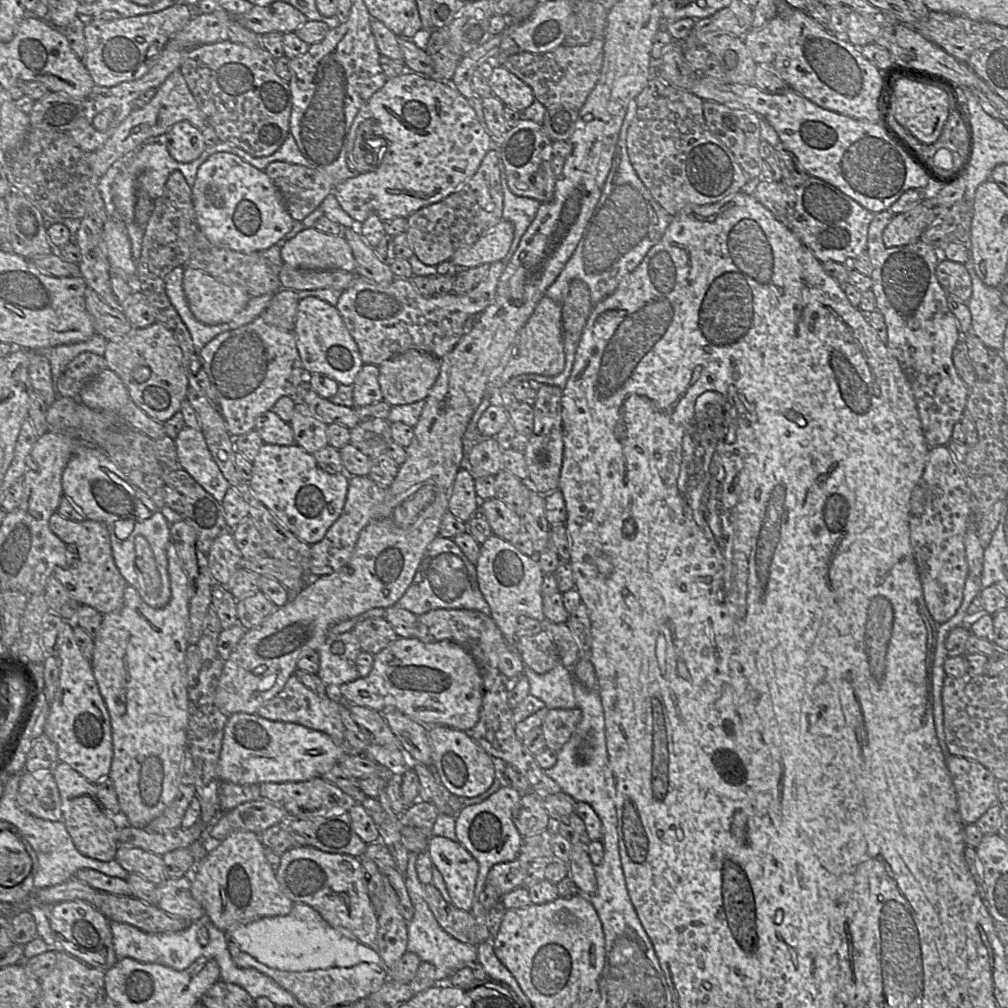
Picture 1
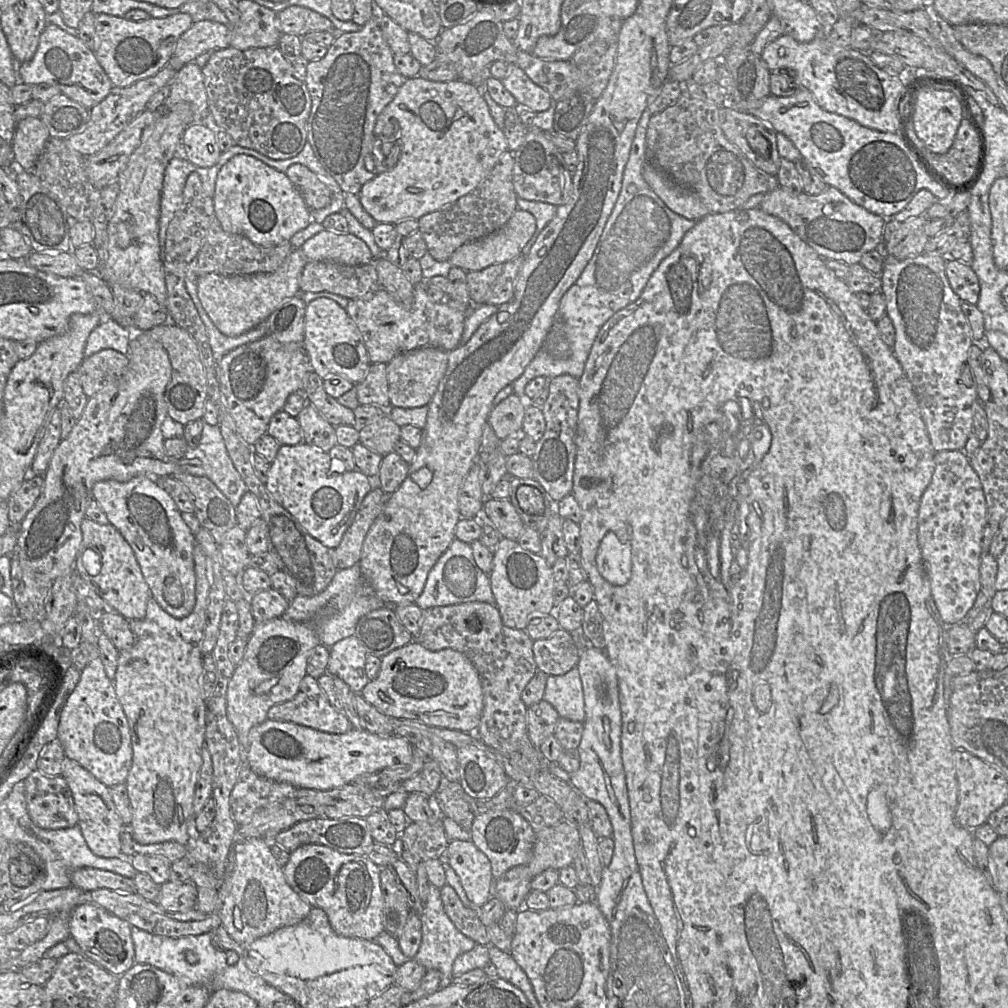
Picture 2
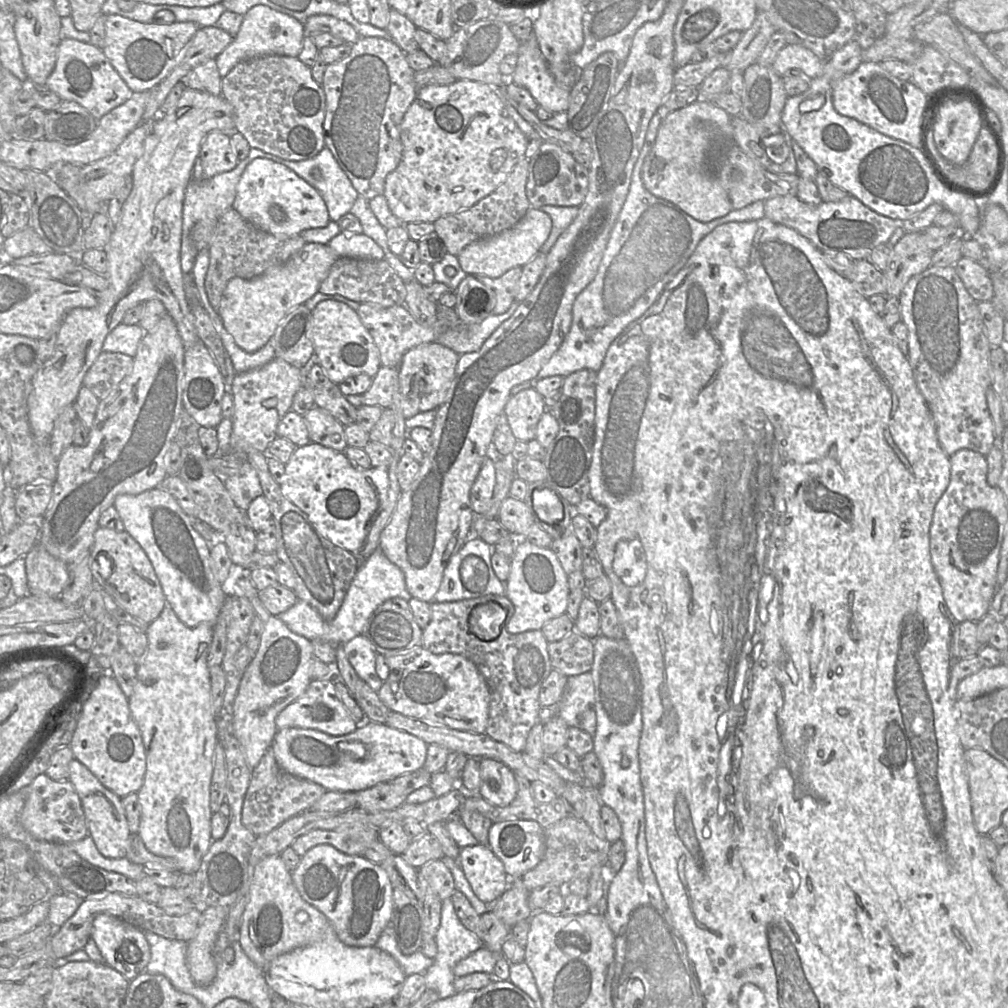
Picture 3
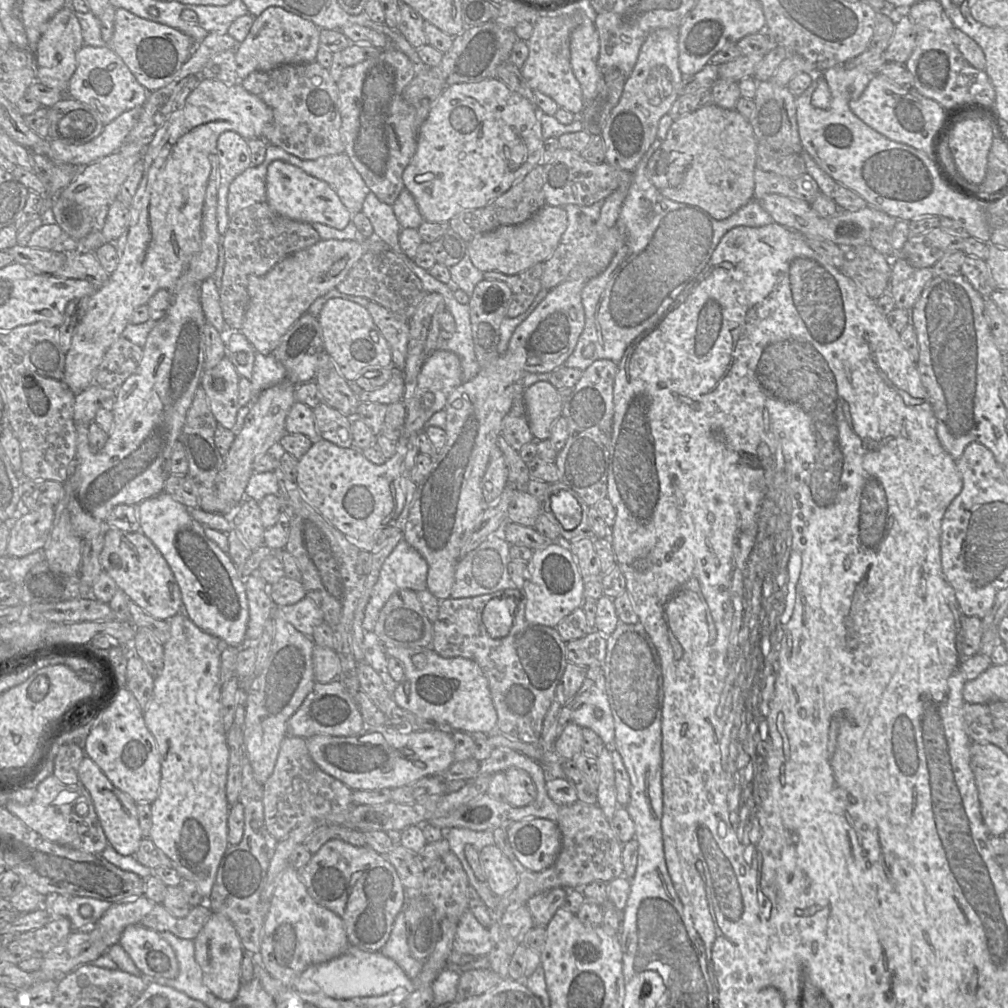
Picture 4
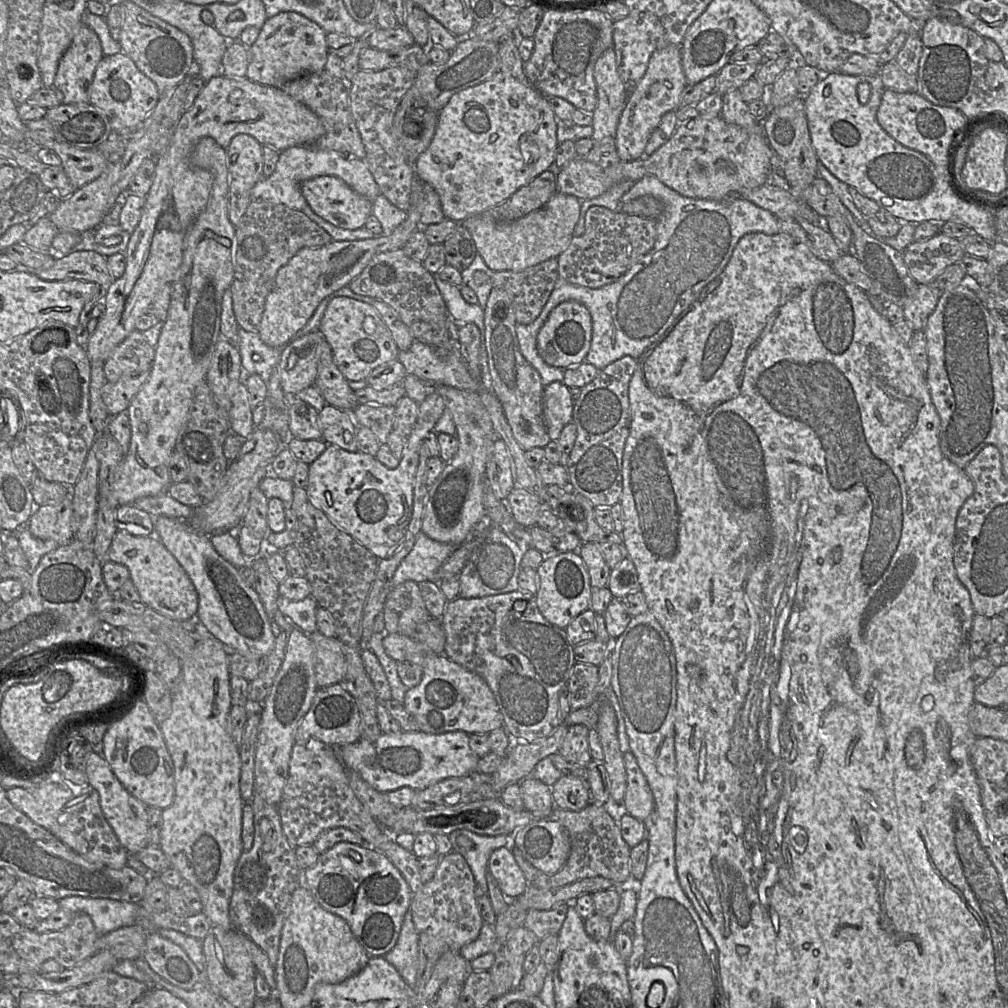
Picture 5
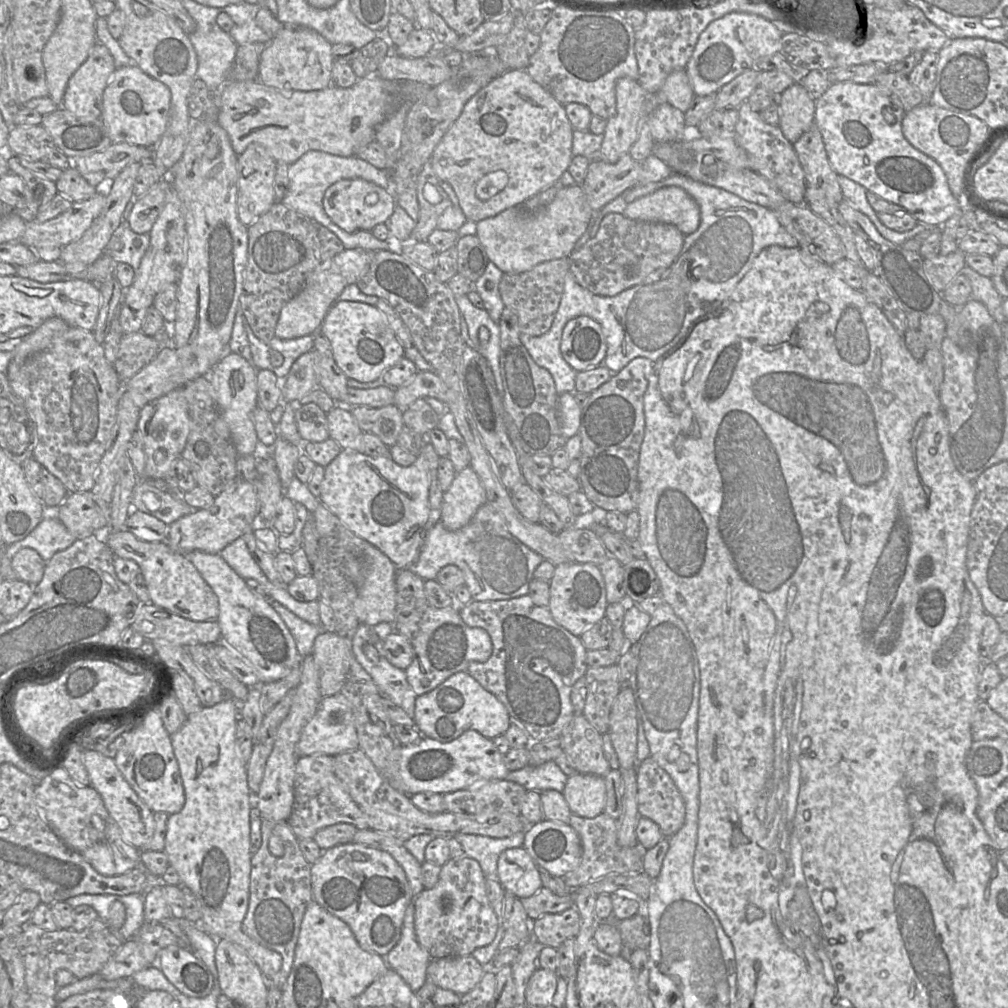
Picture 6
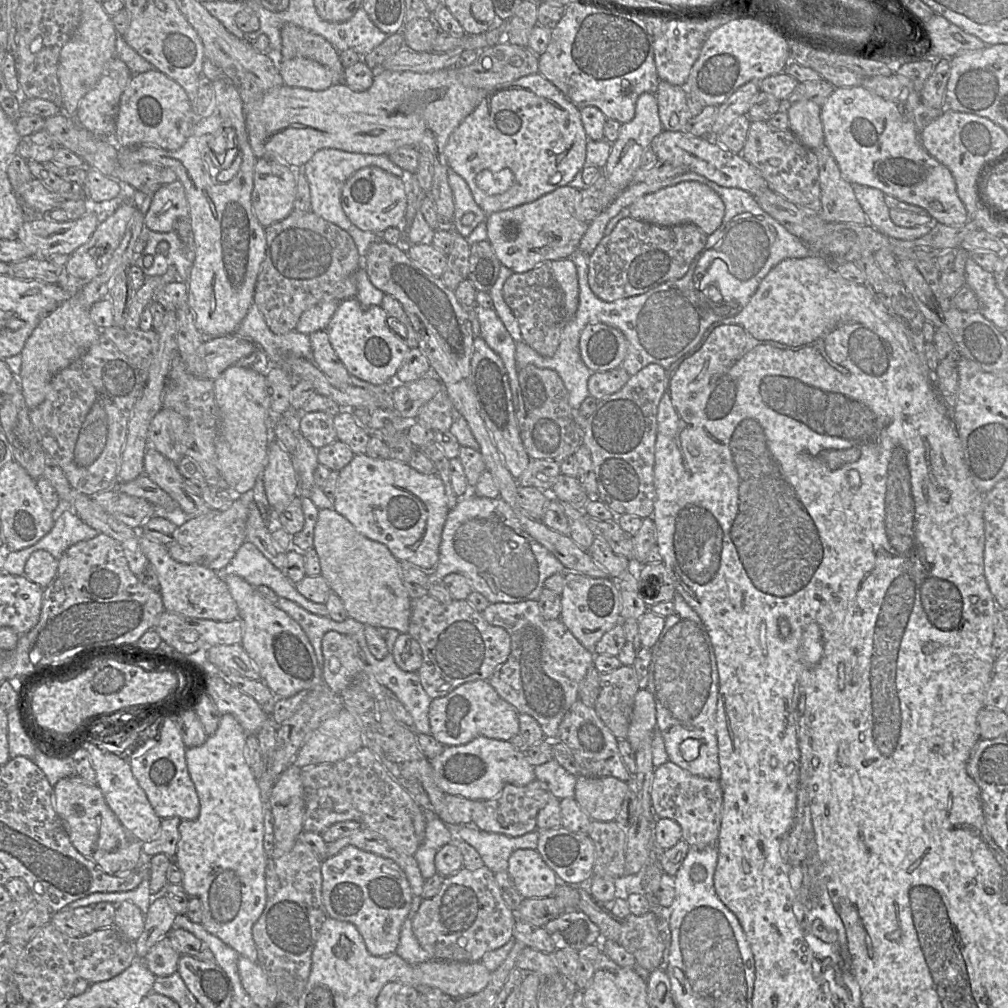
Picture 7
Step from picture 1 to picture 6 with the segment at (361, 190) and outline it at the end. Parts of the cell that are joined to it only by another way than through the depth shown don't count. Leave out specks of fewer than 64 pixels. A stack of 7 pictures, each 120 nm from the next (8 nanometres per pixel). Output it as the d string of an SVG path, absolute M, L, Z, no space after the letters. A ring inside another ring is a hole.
M526 69L507 70L491 80L467 101L460 116L451 125L434 149L429 162L438 178L441 181L448 182L455 191L459 205L468 221L478 222L482 219L495 216L510 207L520 205L537 192L559 182L561 175L567 171L574 156L572 151L573 131L574 128L567 117L564 105L559 103L547 90L535 82Z

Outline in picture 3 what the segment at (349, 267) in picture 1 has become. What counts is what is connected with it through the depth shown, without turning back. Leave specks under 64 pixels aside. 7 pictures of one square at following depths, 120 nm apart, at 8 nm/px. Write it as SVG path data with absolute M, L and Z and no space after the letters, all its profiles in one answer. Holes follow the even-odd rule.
M341 231L327 244L339 257L381 260L382 248L370 237Z

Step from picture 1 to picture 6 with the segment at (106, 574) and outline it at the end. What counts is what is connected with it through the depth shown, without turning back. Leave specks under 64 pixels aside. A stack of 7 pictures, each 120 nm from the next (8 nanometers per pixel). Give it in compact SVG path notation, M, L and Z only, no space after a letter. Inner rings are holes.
M128 529L100 533L115 557L133 560L139 565L149 594L149 602L183 618L215 621L219 615L218 598L185 555L174 552L165 541L145 541Z

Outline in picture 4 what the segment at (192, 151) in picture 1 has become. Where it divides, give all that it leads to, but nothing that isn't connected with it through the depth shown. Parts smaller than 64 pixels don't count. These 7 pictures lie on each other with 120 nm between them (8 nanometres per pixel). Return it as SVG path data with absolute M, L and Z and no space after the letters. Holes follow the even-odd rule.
M226 131L219 136L217 156L219 157L220 174L217 221L219 233L223 235L230 221L227 211L229 186L252 164L247 140L233 131Z

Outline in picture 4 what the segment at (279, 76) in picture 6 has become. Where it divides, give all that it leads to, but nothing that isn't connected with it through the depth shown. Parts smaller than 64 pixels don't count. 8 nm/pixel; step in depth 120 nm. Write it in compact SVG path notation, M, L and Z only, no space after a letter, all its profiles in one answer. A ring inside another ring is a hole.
M268 7L255 17L244 41L235 50L237 74L242 80L255 71L268 71L283 64L314 62L320 47L320 28L280 7Z

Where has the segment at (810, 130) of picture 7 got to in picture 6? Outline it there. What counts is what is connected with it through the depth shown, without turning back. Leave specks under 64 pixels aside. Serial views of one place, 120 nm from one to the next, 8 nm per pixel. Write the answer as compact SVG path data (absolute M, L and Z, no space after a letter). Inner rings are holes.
M794 82L779 95L780 122L778 127L791 143L814 125L815 100L799 83Z

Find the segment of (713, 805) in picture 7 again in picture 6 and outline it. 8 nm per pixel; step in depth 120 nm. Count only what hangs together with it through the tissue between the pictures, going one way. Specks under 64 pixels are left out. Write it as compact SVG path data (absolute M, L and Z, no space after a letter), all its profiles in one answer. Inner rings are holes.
M651 757L637 766L637 804L641 817L655 822L665 838L675 834L684 824L686 817L685 802L670 775Z

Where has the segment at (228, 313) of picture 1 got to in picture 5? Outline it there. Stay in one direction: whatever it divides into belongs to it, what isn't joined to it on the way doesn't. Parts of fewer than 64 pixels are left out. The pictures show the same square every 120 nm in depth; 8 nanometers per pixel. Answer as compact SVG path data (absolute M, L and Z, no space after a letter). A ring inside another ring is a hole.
M414 175L407 218L390 235L355 241L331 241L318 248L302 248L282 266L277 272L274 287L265 300L258 330L261 340L270 347L285 346L306 325L320 302L346 287L375 255L402 249L414 232L422 231L420 218L425 205L424 185Z

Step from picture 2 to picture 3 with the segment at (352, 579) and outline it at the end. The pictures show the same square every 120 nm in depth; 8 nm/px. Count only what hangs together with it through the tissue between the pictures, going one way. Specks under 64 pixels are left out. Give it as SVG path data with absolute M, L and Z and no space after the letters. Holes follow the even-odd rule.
M377 548L359 567L351 581L343 602L336 616L327 621L305 601L298 600L287 611L277 617L293 633L310 641L315 639L325 640L333 645L343 645L352 638L362 635L362 631L372 612L386 600L400 597L409 601L413 598L406 588L405 576L402 570L393 564L385 554Z

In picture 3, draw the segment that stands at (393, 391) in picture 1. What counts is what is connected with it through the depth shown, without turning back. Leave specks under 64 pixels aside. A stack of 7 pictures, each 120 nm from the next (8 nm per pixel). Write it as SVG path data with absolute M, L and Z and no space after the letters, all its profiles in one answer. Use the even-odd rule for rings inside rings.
M438 342L421 344L403 354L397 367L398 382L393 395L393 405L401 409L405 419L438 408L452 382L458 358L457 353Z

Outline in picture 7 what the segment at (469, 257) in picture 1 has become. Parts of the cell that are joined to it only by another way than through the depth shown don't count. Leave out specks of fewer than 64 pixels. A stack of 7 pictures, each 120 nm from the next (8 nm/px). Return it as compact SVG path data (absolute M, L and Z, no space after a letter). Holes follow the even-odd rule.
M563 186L533 202L488 215L485 221L488 235L487 240L492 245L501 264L510 268L515 273L523 273L544 263L547 263L550 268L551 262L569 258L578 248L582 237L589 227L588 222L578 217L580 194L580 189Z

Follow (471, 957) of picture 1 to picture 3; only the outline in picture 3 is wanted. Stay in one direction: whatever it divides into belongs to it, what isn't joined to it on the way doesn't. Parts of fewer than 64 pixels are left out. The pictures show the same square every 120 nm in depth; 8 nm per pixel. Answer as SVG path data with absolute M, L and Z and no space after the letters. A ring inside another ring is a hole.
M451 899L442 900L441 920L435 935L437 945L437 955L433 959L433 964L423 973L426 979L427 990L434 990L439 999L448 998L456 993L454 979L456 978L453 969L462 959L481 948L484 943L473 932L468 930L459 920Z

